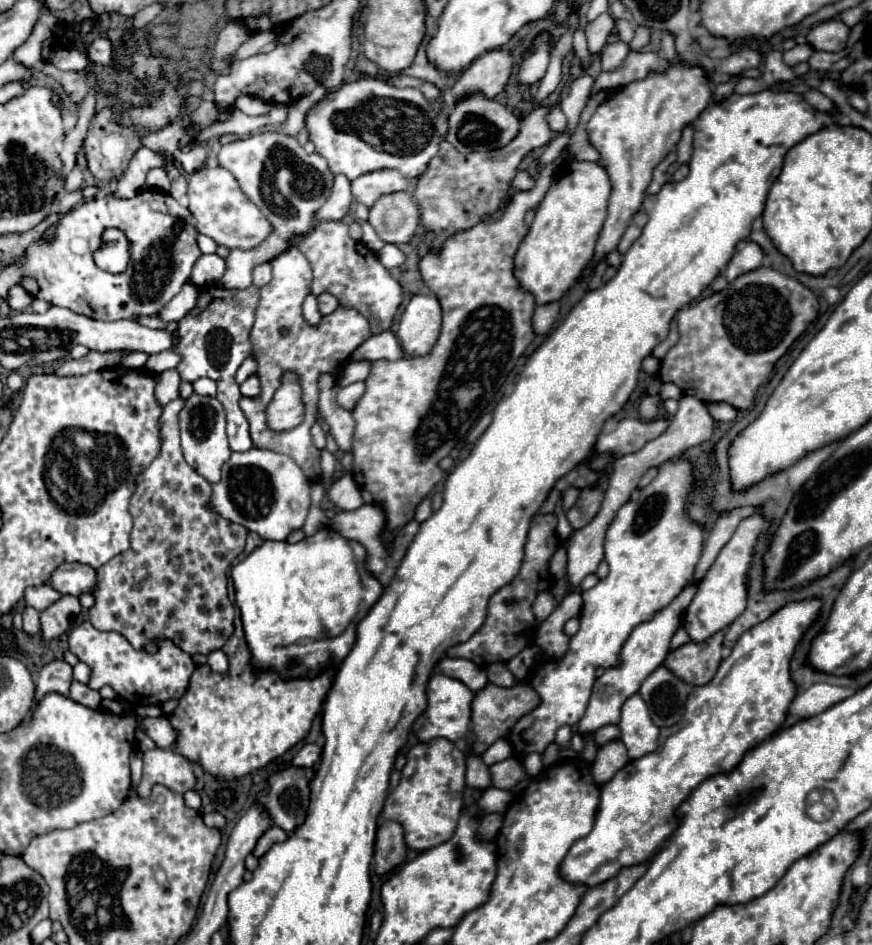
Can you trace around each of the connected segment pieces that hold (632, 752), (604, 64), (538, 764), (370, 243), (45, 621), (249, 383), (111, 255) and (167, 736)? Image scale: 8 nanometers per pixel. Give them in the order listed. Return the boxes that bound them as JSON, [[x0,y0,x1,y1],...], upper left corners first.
[[618,694,659,760],[601,44,629,72],[522,753,544,778],[361,222,383,250],[41,596,81,642],[241,376,261,398],[93,228,129,274],[139,716,179,748]]

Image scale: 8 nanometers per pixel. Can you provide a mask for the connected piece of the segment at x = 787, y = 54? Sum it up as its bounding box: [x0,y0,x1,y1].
[783,44,813,66]

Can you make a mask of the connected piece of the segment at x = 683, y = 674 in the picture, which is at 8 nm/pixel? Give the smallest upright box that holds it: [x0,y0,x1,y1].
[665,630,727,684]

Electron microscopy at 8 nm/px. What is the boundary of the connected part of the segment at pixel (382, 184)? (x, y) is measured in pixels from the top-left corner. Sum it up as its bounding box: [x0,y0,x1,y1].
[351,170,409,208]

